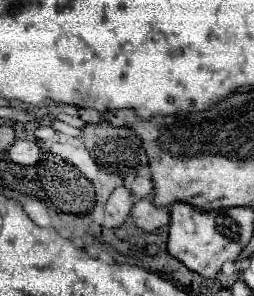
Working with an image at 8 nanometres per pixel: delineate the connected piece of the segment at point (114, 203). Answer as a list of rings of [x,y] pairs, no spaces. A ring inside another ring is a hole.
[[[126,187],[114,189],[110,199],[106,201],[102,225],[104,227],[118,227],[118,225],[122,225],[126,221],[126,215],[132,211],[132,207],[134,207],[132,191],[128,191]]]

